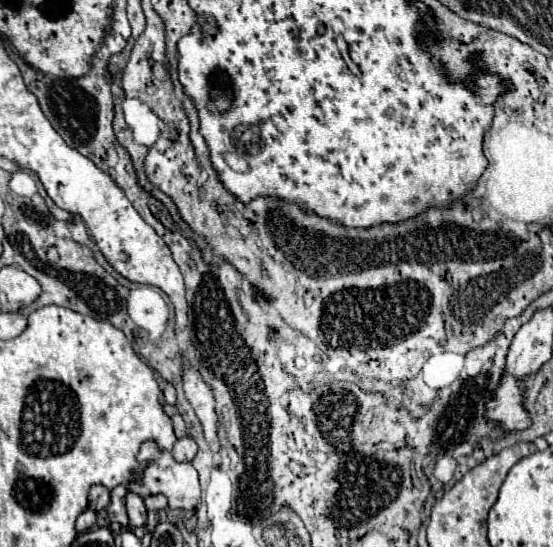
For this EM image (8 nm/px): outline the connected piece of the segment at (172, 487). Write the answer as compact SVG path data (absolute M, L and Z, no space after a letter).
M144 443L144 447L140 449L138 455L140 461L144 459L152 459L152 465L144 471L144 475L132 483L128 483L128 489L132 493L140 493L144 497L148 497L150 493L162 493L168 497L168 505L172 509L196 509L198 501L200 501L200 485L198 485L198 473L192 467L192 463L178 463L172 459L172 455L168 451L156 451L156 443Z

